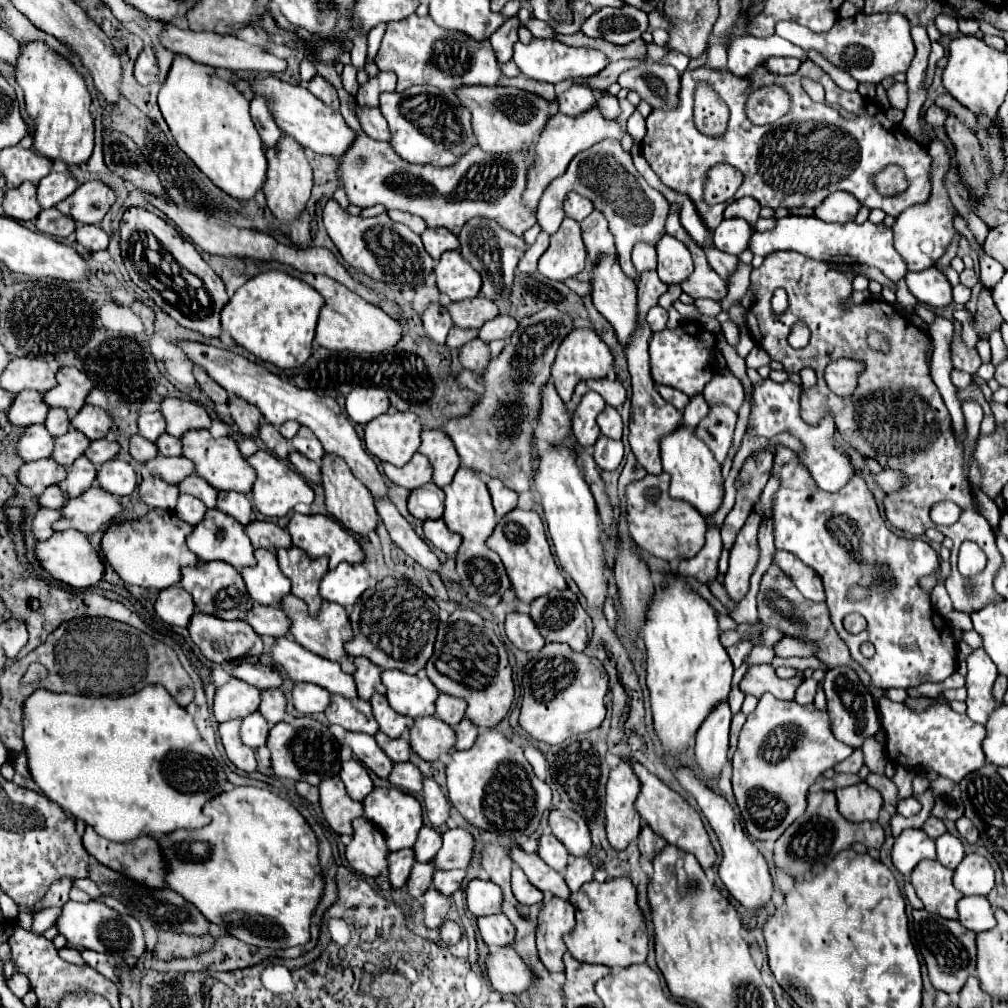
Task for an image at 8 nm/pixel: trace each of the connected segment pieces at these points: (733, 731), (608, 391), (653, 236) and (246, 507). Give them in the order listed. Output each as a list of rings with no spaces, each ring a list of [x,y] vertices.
[[[742,711],[732,717],[732,727],[730,727],[730,751],[728,751],[730,757],[734,755],[734,749],[736,749],[736,743],[738,743],[738,733],[740,733],[740,729],[742,729],[744,721],[746,721],[746,715],[744,715]]]
[[[590,379],[590,381],[582,381],[576,385],[576,391],[572,395],[572,401],[568,403],[568,413],[572,413],[580,401],[580,397],[588,391],[596,391],[604,397],[604,401],[612,407],[620,407],[626,401],[626,389],[622,387],[622,383],[618,379],[610,381],[610,379]]]
[[[604,139],[598,145],[592,145],[590,149],[578,153],[570,161],[566,173],[556,177],[546,187],[546,193],[540,197],[540,203],[538,203],[538,223],[542,225],[546,233],[552,235],[560,227],[564,219],[562,201],[566,199],[570,191],[584,197],[588,195],[588,199],[594,203],[594,209],[602,211],[602,215],[608,219],[610,233],[614,235],[614,243],[616,243],[618,263],[622,271],[636,281],[636,269],[630,261],[632,247],[638,241],[656,243],[666,233],[664,223],[670,213],[670,205],[666,205],[666,199],[656,189],[650,189],[646,181],[642,181],[642,175],[636,171],[632,163],[632,155],[626,153],[620,147],[620,141],[614,141],[614,139]]]
[[[222,491],[216,507],[220,511],[236,517],[242,525],[248,525],[252,521],[252,503],[246,495],[242,495],[238,491]]]

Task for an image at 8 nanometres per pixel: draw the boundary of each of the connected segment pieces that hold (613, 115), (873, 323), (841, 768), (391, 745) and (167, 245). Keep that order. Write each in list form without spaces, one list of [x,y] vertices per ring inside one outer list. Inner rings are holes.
[[[612,95],[600,97],[600,99],[596,101],[596,105],[598,105],[602,117],[606,117],[606,121],[616,121],[616,119],[618,119],[620,107],[618,107],[618,99],[616,99],[616,97],[612,97]]]
[[[778,251],[778,253],[770,253],[764,257],[764,263],[758,267],[758,269],[752,269],[752,275],[750,275],[750,289],[754,291],[754,303],[752,307],[748,309],[748,315],[746,315],[746,321],[748,321],[748,331],[752,335],[752,339],[756,341],[756,345],[760,345],[772,359],[780,361],[786,369],[786,373],[798,373],[802,367],[812,367],[816,371],[816,403],[800,403],[800,413],[802,413],[802,419],[810,425],[818,423],[820,417],[824,415],[824,411],[832,411],[834,413],[834,421],[836,421],[836,427],[842,435],[842,439],[846,443],[850,443],[856,451],[860,451],[864,457],[870,457],[870,459],[876,459],[882,467],[888,467],[888,469],[898,469],[902,473],[908,475],[910,483],[900,489],[898,493],[890,493],[886,495],[884,499],[884,507],[886,507],[886,517],[888,521],[904,531],[904,533],[910,533],[914,537],[922,535],[924,529],[928,527],[936,527],[938,531],[942,531],[946,537],[950,537],[953,541],[953,547],[950,550],[950,565],[952,565],[952,573],[950,577],[946,579],[946,589],[948,589],[948,595],[954,603],[954,609],[956,611],[964,611],[964,613],[974,613],[990,603],[1002,603],[1004,599],[994,591],[994,577],[1002,565],[1002,553],[998,551],[996,547],[996,537],[994,537],[994,531],[992,527],[988,525],[988,521],[974,509],[972,505],[972,489],[970,489],[970,483],[964,475],[964,447],[956,441],[954,437],[954,429],[952,429],[952,419],[950,419],[950,413],[930,377],[930,369],[928,369],[928,363],[926,363],[926,347],[930,343],[930,337],[918,329],[916,325],[912,325],[906,317],[902,317],[890,303],[886,301],[878,301],[878,299],[870,299],[868,303],[862,303],[860,307],[840,307],[852,293],[852,279],[854,275],[850,273],[842,273],[842,271],[834,271],[830,265],[826,263],[818,263],[818,261],[812,261],[808,257],[802,257],[800,253],[790,253],[790,251]],[[776,289],[784,289],[788,293],[788,309],[784,315],[780,317],[774,317],[772,315],[772,307],[770,307],[770,299],[772,299],[772,293]],[[798,319],[804,319],[812,331],[812,337],[810,337],[810,343],[804,347],[804,349],[792,349],[788,345],[788,333],[792,329],[792,325],[798,321]],[[870,329],[876,329],[876,331],[882,331],[892,349],[890,353],[880,353],[880,351],[874,351],[868,347],[866,343],[866,335]],[[840,357],[850,357],[850,359],[860,359],[866,363],[866,371],[864,375],[860,377],[860,383],[858,383],[858,389],[854,391],[854,395],[850,399],[842,399],[834,393],[830,393],[822,373],[824,373],[824,367],[834,361],[834,359],[840,359]],[[940,501],[954,501],[962,513],[960,513],[960,519],[950,525],[950,527],[938,527],[936,523],[932,523],[930,519],[930,509],[934,503],[940,503]],[[964,541],[974,541],[978,543],[981,549],[987,556],[987,565],[985,570],[972,577],[972,579],[964,579],[960,573],[958,573],[957,562],[958,552],[960,545]],[[966,587],[972,589],[972,595],[966,593]]]
[[[854,749],[854,753],[848,759],[834,765],[834,771],[836,773],[858,773],[862,765],[864,765],[864,755],[860,749]]]
[[[378,731],[376,741],[394,763],[402,763],[402,761],[410,759],[410,743],[406,739],[402,739],[402,737],[400,739],[388,739],[382,731]]]
[[[132,207],[124,213],[120,223],[120,247],[130,279],[144,289],[156,305],[164,307],[182,327],[198,331],[204,337],[220,337],[220,311],[228,303],[226,287],[174,225],[146,209]]]

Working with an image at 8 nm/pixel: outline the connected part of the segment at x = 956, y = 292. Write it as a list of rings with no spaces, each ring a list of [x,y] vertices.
[[[958,284],[952,288],[953,301],[957,304],[966,305],[970,301],[970,291],[962,284]]]

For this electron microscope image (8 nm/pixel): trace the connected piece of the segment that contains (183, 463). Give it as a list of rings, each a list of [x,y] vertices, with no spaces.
[[[158,455],[156,459],[148,461],[146,467],[154,477],[162,477],[166,483],[172,483],[172,485],[178,485],[180,481],[184,481],[188,475],[194,473],[194,463],[186,457]]]

